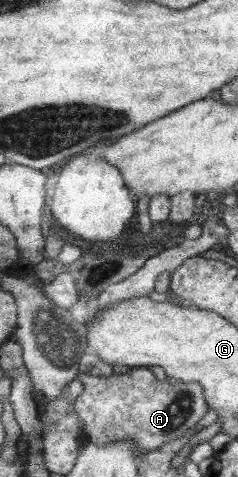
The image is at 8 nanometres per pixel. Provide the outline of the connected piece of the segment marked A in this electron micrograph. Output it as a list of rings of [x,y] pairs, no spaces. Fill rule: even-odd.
[[[131,367],[125,375],[114,373],[111,377],[92,377],[78,372],[77,378],[85,390],[75,399],[74,412],[82,421],[84,435],[97,446],[129,440],[137,446],[138,455],[151,452],[185,435],[188,429],[194,429],[208,411],[203,388],[199,384],[177,381],[175,385],[171,385],[167,381],[159,382],[149,367]]]

